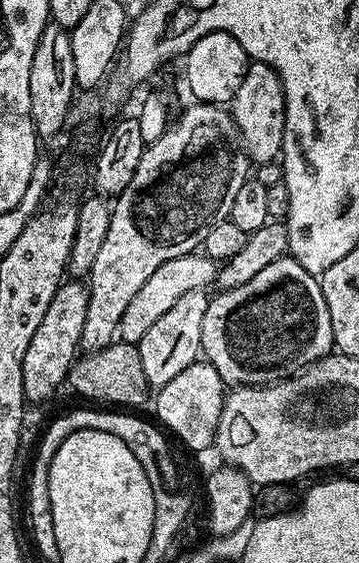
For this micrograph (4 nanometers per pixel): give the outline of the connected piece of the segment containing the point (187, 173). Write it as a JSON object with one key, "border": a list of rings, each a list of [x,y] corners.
{"border":[[[195,102],[168,125],[163,135],[153,143],[144,145],[141,164],[133,172],[133,180],[114,199],[109,220],[109,230],[98,250],[89,281],[88,307],[86,309],[82,349],[90,352],[103,349],[116,341],[119,321],[129,308],[129,300],[165,260],[177,260],[177,256],[198,251],[203,245],[209,228],[231,217],[233,199],[241,184],[249,177],[247,151],[239,137],[237,124],[231,118],[230,109],[213,102]]]}

